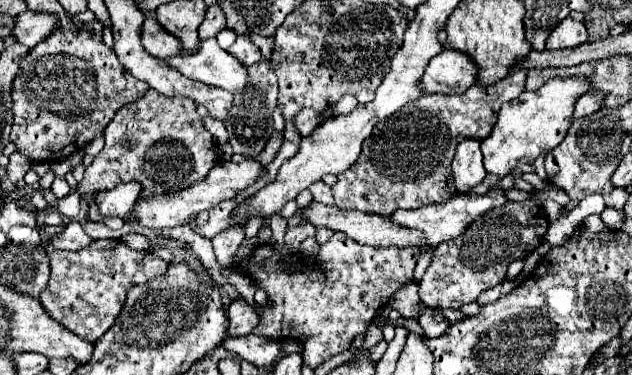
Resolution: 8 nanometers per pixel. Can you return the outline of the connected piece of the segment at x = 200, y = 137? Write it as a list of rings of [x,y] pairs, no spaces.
[[[148,90],[144,98],[118,110],[104,130],[106,146],[86,168],[76,192],[80,196],[112,190],[122,182],[136,180],[142,184],[142,198],[152,194],[168,194],[200,182],[210,168],[218,164],[218,148],[204,128],[200,114],[190,98],[168,98]]]

